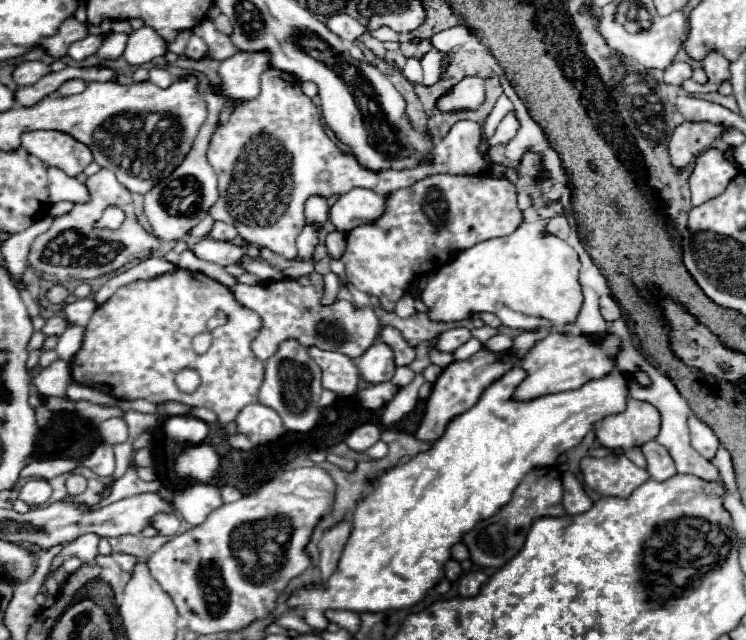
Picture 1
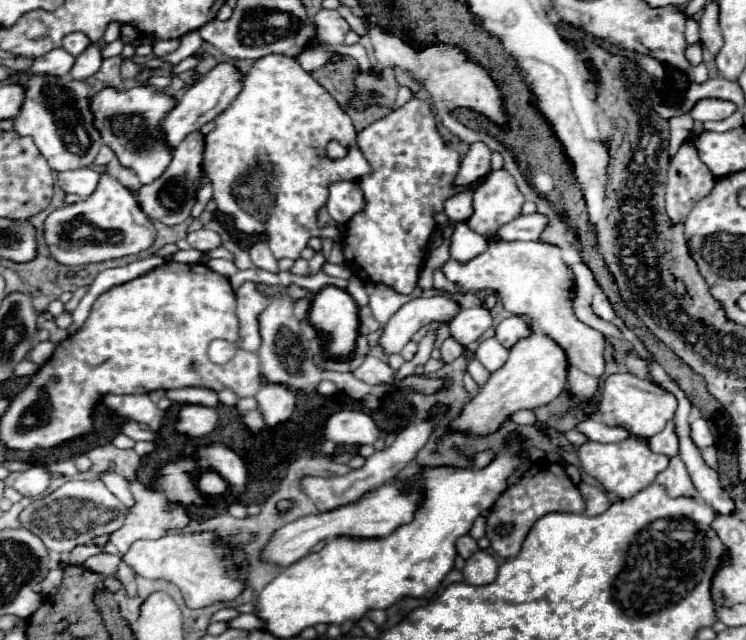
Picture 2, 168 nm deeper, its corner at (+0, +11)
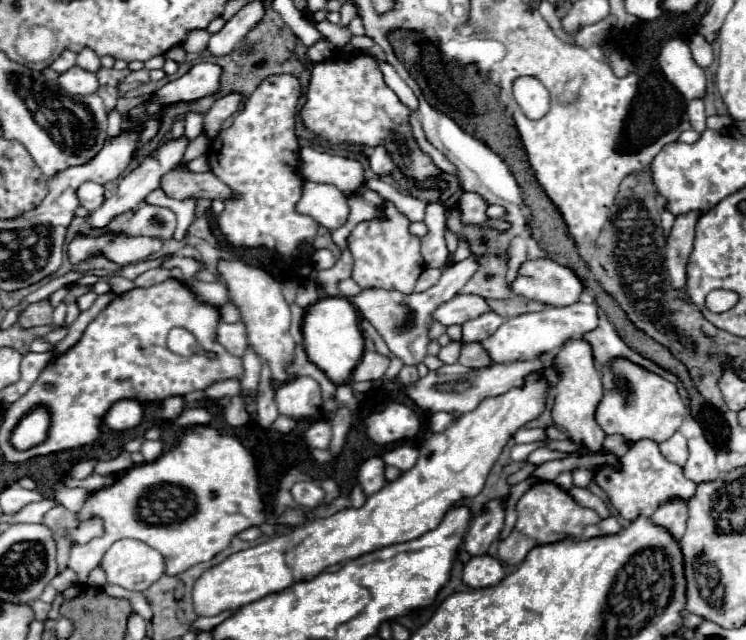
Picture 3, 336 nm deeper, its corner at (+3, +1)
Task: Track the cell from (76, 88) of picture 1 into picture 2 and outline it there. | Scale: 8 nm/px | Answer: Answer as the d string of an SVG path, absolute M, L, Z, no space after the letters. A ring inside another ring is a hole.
M89 45L89 49L85 49L77 59L73 69L69 71L69 77L73 77L75 81L85 81L87 77L91 77L97 69L101 67L101 49L97 45Z

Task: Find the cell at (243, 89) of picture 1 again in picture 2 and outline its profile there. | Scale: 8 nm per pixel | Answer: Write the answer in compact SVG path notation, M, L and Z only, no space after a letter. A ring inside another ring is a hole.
M223 61L223 63L217 63L203 79L199 79L197 83L187 87L187 91L183 93L183 97L175 105L175 109L169 111L165 115L165 119L161 121L161 129L165 131L167 145L171 149L175 149L189 133L201 129L205 123L213 121L217 115L221 115L225 109L229 109L229 105L233 105L233 101L237 99L237 93L241 93L245 77L247 77L247 73L237 69L231 61Z

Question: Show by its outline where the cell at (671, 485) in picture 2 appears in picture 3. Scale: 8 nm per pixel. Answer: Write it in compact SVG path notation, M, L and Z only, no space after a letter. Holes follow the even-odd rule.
M672 501L658 507L658 511L652 515L650 521L658 527L666 527L666 531L670 531L670 535L674 535L674 539L680 541L686 529L686 519L688 519L686 503Z

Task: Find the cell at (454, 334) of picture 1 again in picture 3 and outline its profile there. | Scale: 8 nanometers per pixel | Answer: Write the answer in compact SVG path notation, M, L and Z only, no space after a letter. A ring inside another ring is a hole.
M484 313L476 319L470 319L466 321L462 327L464 327L464 335L462 339L468 343L468 341L482 341L486 337L490 337L500 325L504 323L504 317L500 317L498 313Z

